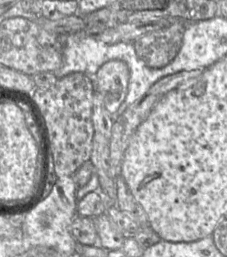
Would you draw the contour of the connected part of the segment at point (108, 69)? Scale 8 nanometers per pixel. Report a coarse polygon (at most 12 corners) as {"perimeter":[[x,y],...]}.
{"perimeter":[[121,60],[104,63],[95,91],[113,115],[126,98],[130,72]]}

